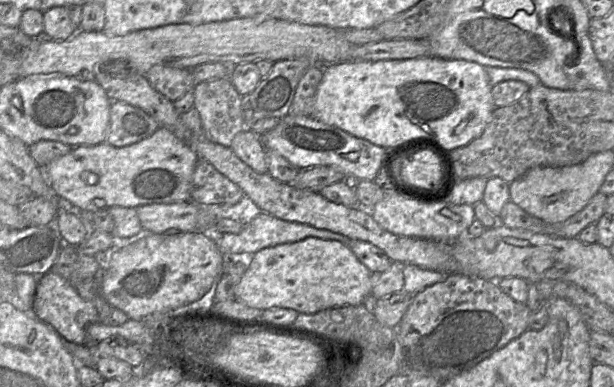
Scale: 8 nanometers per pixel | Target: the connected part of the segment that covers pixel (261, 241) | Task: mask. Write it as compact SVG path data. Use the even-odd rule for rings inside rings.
M260 212L249 223L243 226L241 232L234 233L222 233L214 228L207 228L202 233L215 241L222 254L249 254L253 255L255 252L271 246L276 246L284 243L292 243L303 240L308 237L315 237L324 240L335 240L349 245L348 237L339 233L334 233L325 229L317 229L307 224L298 222L289 222L278 219L268 213Z

